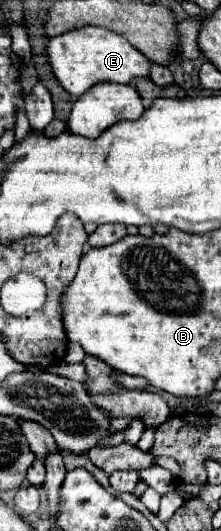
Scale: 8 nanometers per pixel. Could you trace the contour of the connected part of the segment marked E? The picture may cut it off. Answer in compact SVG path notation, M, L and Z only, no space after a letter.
M85 26L83 30L69 30L57 38L51 38L47 54L53 74L57 76L61 86L75 98L83 96L95 84L101 82L131 84L135 78L149 78L151 72L149 70L151 60L143 56L127 38L97 26Z

